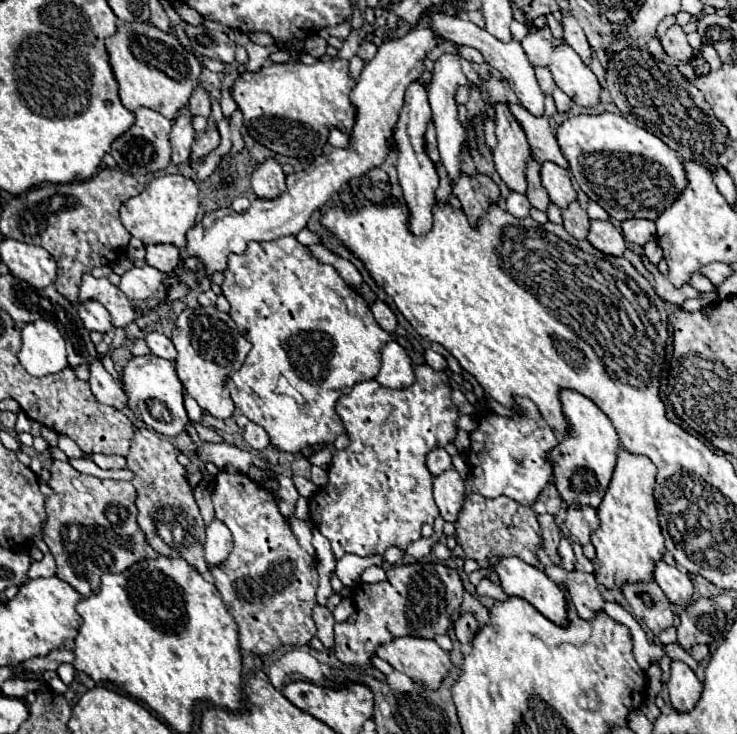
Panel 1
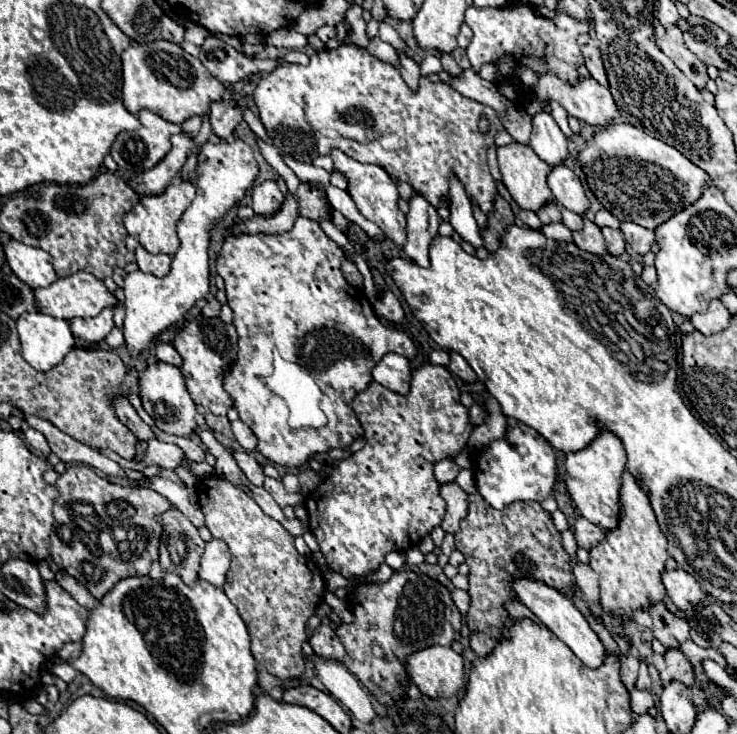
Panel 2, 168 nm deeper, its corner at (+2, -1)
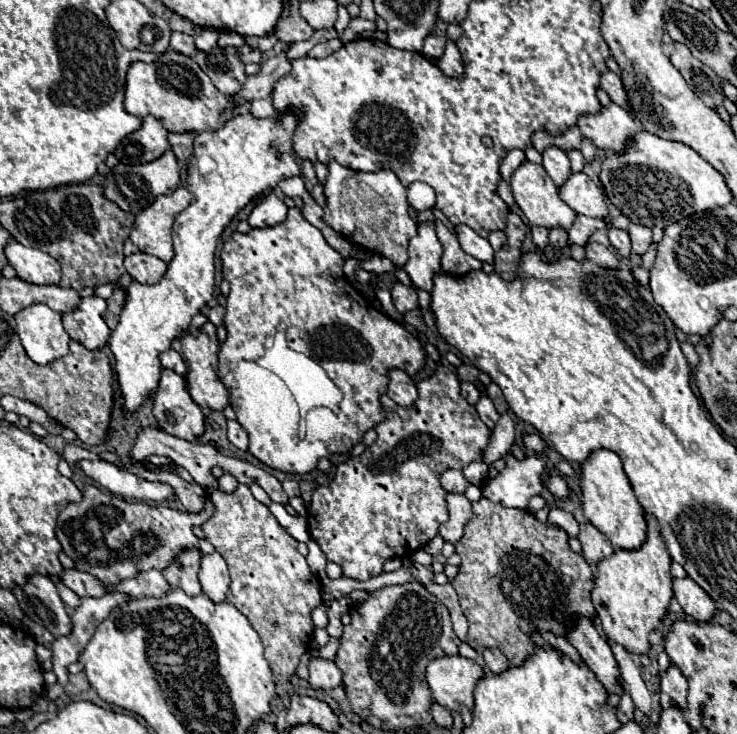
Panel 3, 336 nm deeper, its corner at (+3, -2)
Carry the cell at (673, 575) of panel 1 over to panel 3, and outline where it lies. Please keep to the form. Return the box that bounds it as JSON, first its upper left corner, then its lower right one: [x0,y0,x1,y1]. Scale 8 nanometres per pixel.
[672,576,716,622]

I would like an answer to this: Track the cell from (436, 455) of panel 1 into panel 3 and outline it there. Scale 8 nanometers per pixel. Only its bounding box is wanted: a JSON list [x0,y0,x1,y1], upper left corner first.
[440,470,468,494]

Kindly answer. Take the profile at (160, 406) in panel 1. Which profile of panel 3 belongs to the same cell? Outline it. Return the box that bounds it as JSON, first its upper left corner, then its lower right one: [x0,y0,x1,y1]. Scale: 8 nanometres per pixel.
[152,370,204,442]

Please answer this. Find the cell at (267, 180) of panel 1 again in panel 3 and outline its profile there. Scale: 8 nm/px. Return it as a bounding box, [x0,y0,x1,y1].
[248,192,288,228]

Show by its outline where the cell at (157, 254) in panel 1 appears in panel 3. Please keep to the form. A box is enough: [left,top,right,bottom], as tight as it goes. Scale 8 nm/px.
[124,252,168,284]

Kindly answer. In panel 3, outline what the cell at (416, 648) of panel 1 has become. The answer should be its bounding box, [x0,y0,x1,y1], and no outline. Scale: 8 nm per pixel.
[426,654,482,710]

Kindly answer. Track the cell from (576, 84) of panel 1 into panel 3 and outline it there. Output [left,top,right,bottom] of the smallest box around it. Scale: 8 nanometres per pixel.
[578,102,640,152]

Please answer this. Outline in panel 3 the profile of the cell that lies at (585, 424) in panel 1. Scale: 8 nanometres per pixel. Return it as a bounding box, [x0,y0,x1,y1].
[580,448,646,550]

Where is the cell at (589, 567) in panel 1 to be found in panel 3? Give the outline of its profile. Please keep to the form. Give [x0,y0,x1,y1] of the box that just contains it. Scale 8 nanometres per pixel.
[548,506,578,538]

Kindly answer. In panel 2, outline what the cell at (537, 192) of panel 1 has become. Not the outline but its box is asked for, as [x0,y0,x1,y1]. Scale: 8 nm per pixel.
[537,203,561,225]

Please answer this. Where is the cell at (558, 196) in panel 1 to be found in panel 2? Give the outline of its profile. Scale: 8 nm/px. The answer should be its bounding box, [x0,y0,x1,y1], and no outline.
[549,165,591,215]

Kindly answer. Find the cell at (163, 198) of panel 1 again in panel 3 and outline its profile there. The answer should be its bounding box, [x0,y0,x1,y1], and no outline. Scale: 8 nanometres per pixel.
[130,188,194,262]

